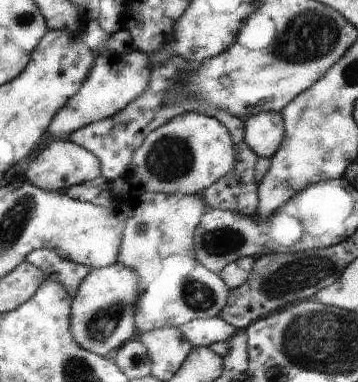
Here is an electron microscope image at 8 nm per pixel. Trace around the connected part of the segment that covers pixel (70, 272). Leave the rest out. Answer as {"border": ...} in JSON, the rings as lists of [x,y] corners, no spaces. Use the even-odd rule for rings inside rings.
{"border":[[[48,248],[31,251],[26,261],[39,267],[40,271],[46,274],[46,280],[55,280],[56,283],[61,284],[71,298],[76,295],[80,285],[93,270],[91,267],[60,257]]]}

